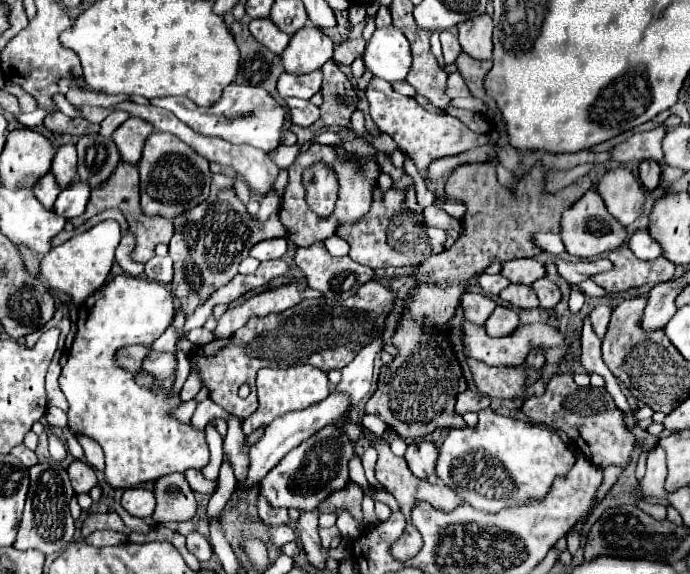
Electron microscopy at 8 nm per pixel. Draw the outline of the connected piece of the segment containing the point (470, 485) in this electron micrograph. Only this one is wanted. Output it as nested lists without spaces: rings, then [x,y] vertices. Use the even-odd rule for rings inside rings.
[[[485,409],[481,411],[477,427],[449,431],[439,447],[435,473],[467,505],[485,513],[499,513],[507,507],[525,505],[529,499],[541,501],[553,481],[565,477],[573,463],[575,455],[553,429],[509,419]]]

